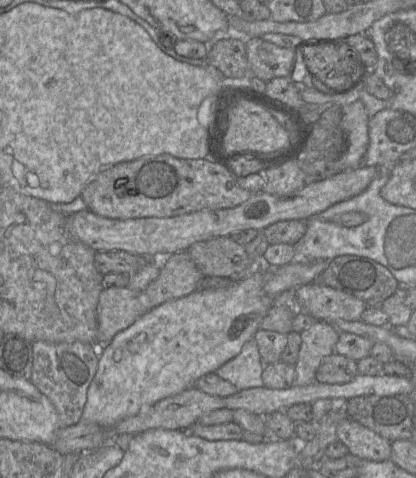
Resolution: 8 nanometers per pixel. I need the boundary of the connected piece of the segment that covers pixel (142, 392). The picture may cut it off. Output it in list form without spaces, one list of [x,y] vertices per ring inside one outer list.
[[[256,273],[239,282],[225,288],[218,289],[198,289],[186,296],[168,300],[141,315],[133,324],[124,330],[119,331],[110,342],[104,344],[99,351],[99,361],[96,374],[87,391],[87,401],[79,422],[95,423],[102,427],[112,427],[119,421],[136,415],[144,407],[149,407],[158,401],[177,395],[182,391],[194,387],[195,382],[202,376],[215,372],[220,366],[236,357],[246,342],[254,338],[255,333],[260,329],[260,324],[268,311],[273,306],[286,306],[297,308],[295,289],[282,292],[275,298],[269,297],[263,290],[263,286],[267,281],[268,273]]]

